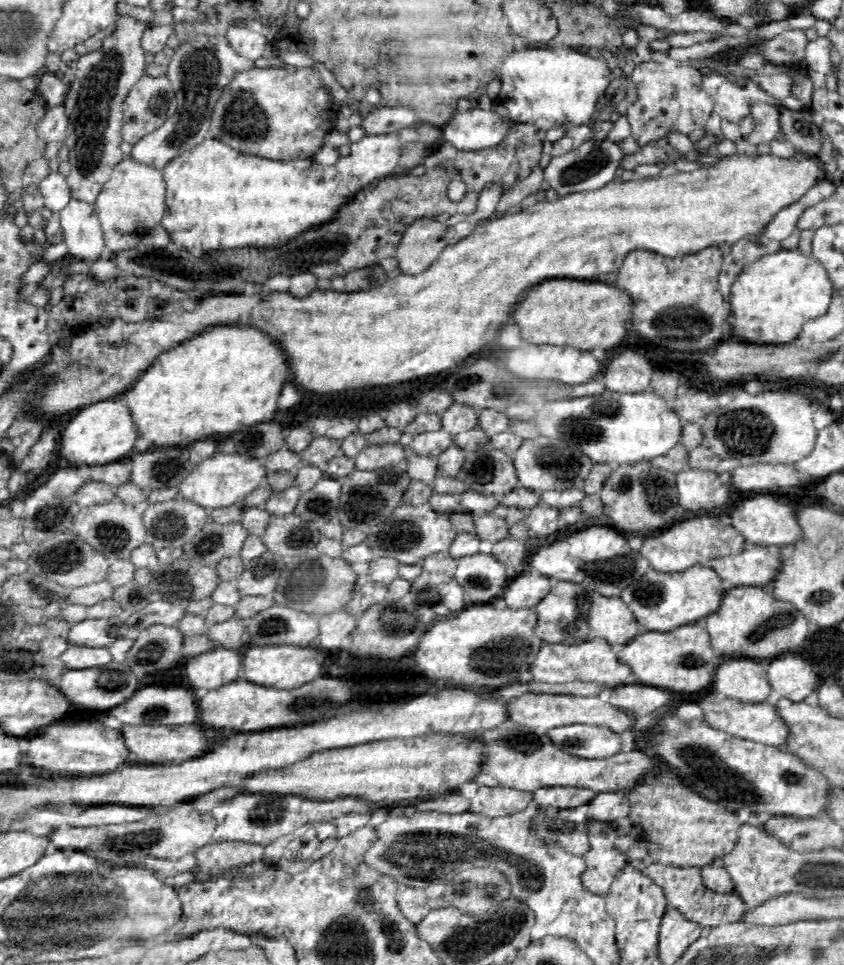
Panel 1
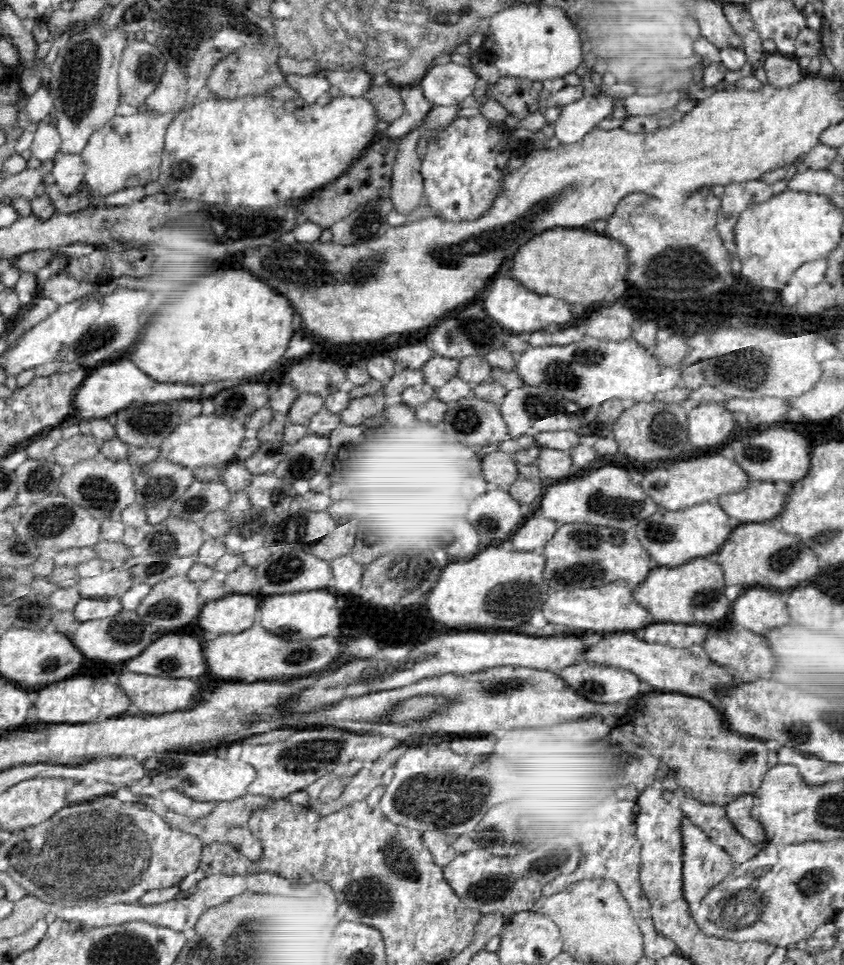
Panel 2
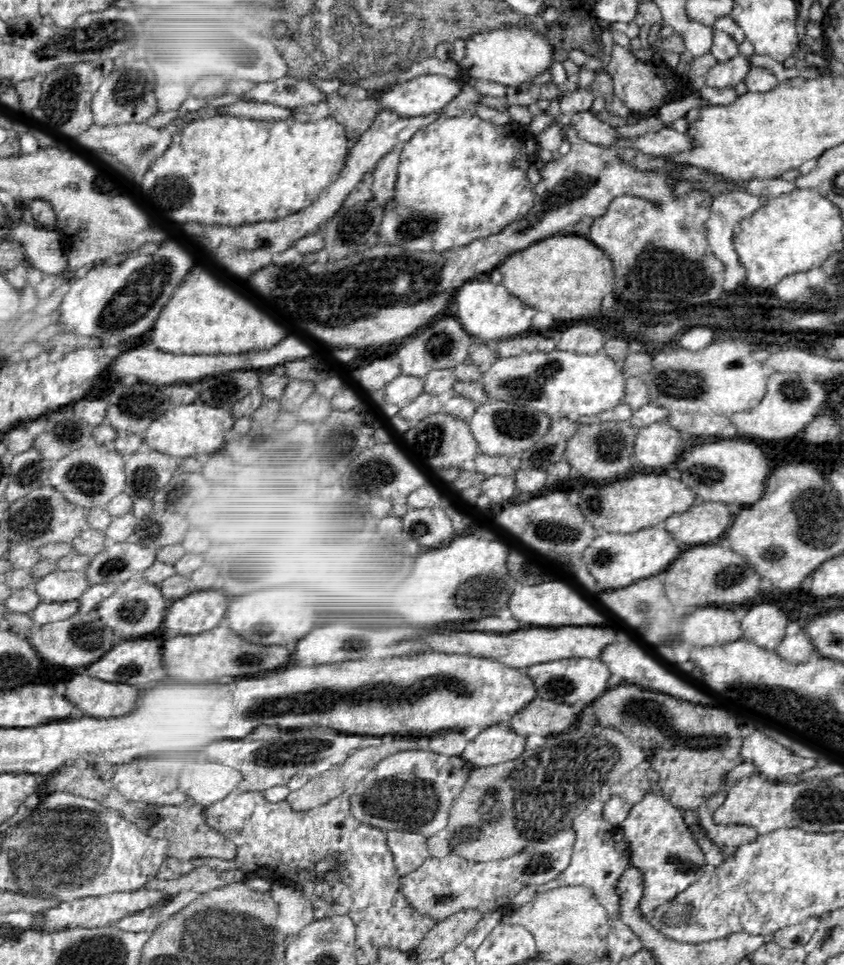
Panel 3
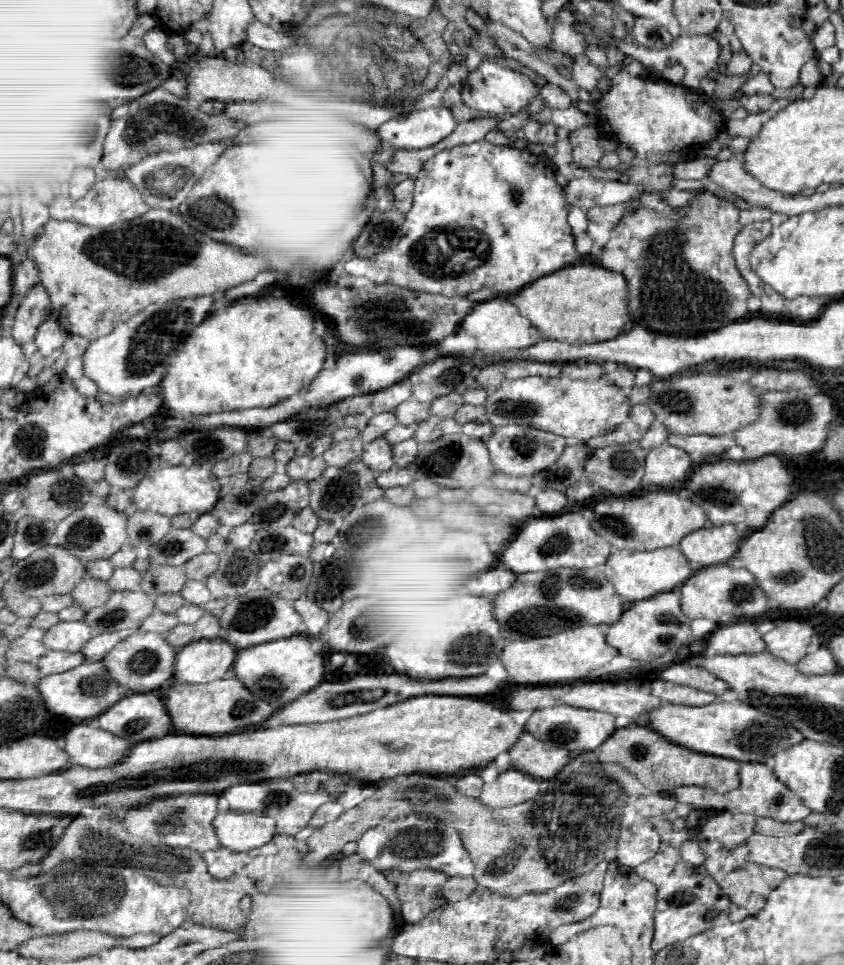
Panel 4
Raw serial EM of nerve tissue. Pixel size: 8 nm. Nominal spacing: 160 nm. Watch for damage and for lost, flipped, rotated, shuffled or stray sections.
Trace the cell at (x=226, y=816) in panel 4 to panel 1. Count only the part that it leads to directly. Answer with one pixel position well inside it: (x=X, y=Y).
(x=183, y=830)

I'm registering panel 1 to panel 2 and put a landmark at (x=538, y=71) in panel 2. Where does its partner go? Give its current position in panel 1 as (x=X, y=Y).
(x=547, y=118)

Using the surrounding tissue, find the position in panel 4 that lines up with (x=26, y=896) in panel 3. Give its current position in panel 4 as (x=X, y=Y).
(x=53, y=950)

